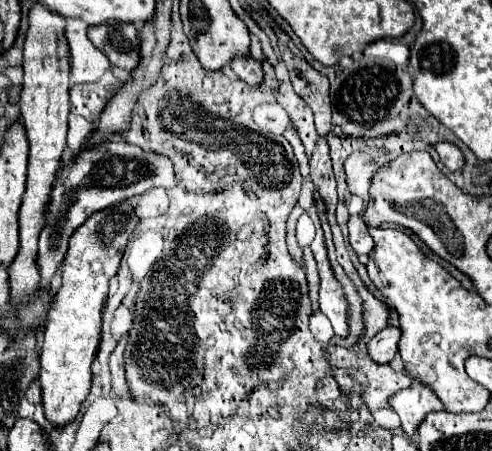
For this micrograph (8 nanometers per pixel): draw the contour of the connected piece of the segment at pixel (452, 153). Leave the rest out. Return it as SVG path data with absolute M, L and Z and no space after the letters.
M437 143L435 149L437 149L437 153L439 153L439 157L441 157L441 161L443 161L443 165L447 169L451 169L451 171L463 169L465 157L463 157L463 153L461 153L461 149L457 145L453 145L453 143Z

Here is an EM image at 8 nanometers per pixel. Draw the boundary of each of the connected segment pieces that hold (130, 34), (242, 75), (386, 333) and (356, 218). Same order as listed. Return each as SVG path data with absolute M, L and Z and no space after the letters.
M111 21L105 25L95 25L89 27L87 31L91 43L101 49L109 61L131 73L139 61L139 25L133 23L119 23L119 21Z
M247 55L245 59L243 57L235 57L235 61L231 61L231 71L241 79L245 81L247 85L255 87L263 81L263 71L261 71L261 65L259 61L255 61L251 55Z
M387 325L383 331L379 331L367 343L367 349L369 349L371 359L375 363L389 363L399 353L399 349L397 349L399 337L401 337L401 329L399 327L393 327L393 325Z
M353 215L349 219L349 243L357 255L369 255L373 249L371 235L367 233L367 225L361 215Z

